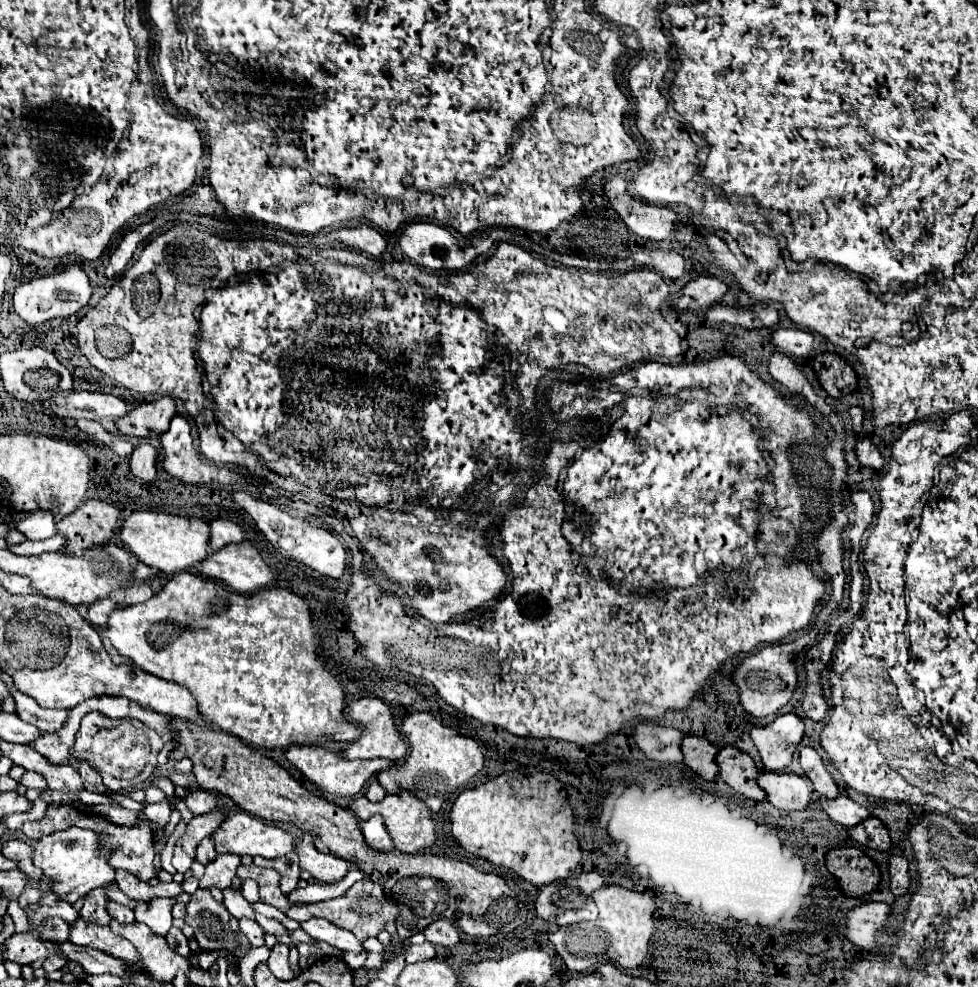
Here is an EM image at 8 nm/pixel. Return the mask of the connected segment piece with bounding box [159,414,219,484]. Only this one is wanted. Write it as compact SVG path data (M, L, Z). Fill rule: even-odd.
M173 416L169 430L159 436L161 440L161 464L167 474L191 484L205 484L217 480L217 466L199 458L193 448L191 426L185 416Z

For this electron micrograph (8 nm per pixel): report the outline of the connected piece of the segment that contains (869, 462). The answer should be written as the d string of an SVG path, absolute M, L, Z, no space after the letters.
M859 438L857 446L855 446L855 454L857 454L859 464L865 466L865 468L879 470L879 468L885 464L885 460L883 460L883 456L879 454L877 446L875 446L869 438Z

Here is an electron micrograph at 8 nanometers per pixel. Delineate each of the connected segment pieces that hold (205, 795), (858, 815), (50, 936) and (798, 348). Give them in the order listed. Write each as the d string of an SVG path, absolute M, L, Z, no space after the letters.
M193 790L187 800L185 800L187 808L193 812L193 814L207 814L207 812L213 812L217 810L221 804L219 804L219 798L207 790Z
M837 796L833 800L819 798L819 804L827 812L827 816L841 826L857 826L869 816L869 812L857 802L853 802L849 796Z
M49 917L36 928L36 931L43 941L64 942L68 940L70 925L59 917Z
M777 328L771 332L771 344L791 356L807 356L813 350L813 336L799 328Z

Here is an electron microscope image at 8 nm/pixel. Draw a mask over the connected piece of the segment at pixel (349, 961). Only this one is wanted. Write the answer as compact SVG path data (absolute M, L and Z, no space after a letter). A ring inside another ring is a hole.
M346 952L344 954L344 961L349 966L350 969L356 970L363 966L367 957L367 952L361 952L360 954L355 954L353 952Z

